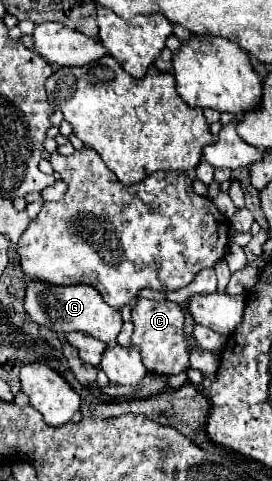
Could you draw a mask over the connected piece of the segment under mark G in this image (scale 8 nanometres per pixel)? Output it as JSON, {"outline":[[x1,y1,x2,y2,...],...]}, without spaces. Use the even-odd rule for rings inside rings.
{"outline":[[29,281,27,283,27,297,25,297,25,309,31,315,33,321,39,325,49,327,57,333,69,333,69,331,81,331,91,337,97,337,105,341,107,345,115,343,115,337,119,335,119,329,123,325,119,309,109,307,101,297,99,291,91,289,89,285,73,285,73,287,53,287,43,285,41,281]]}

